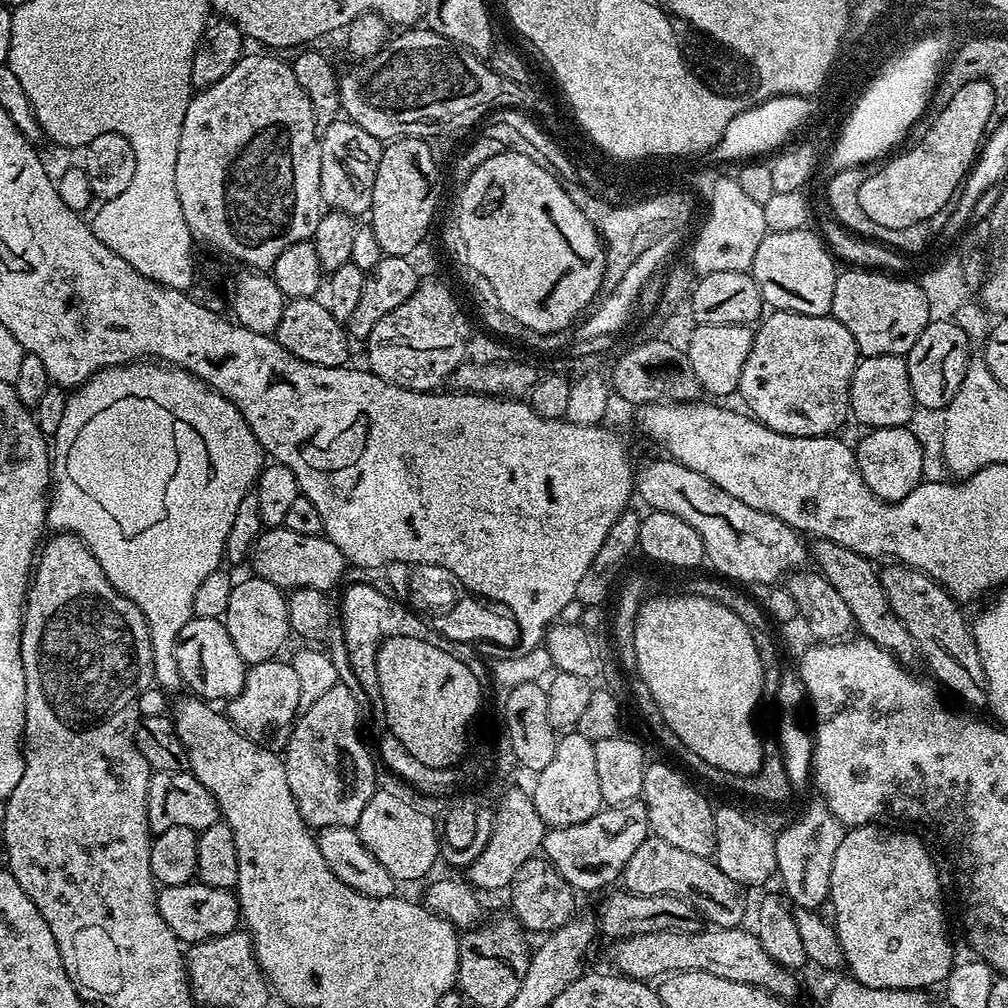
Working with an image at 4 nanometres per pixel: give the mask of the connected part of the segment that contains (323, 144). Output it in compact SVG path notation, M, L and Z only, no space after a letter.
M338 118L319 133L320 199L329 209L353 218L367 213L372 206L374 174L380 161L381 141L376 140L353 120Z

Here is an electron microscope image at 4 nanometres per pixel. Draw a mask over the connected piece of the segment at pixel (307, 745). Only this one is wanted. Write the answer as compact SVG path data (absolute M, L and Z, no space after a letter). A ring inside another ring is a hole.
M341 682L339 684L335 684L334 687L332 687L330 690L326 690L326 694L322 694L322 698L318 698L318 702L314 702L309 706L309 708L303 709L299 713L298 719L295 724L292 726L292 733L290 734L290 738L288 739L288 746L287 748L284 749L282 753L282 759L284 762L284 769L286 770L286 782L290 782L290 794L294 798L294 802L298 806L298 810L302 814L302 818L304 819L305 824L308 825L309 828L313 830L319 830L321 828L333 828L334 826L346 826L347 828L353 827L355 824L357 824L358 821L360 821L360 815L362 814L362 810L366 806L366 802L370 802L370 798L372 795L374 795L378 791L378 784L376 784L376 766L378 767L377 761L374 759L372 761L372 756L370 753L368 753L368 748L366 745L364 745L364 740L362 737L360 737L360 716L358 713L356 713L356 696L357 693L353 691L354 693L351 692L350 689L347 688L346 686L347 683Z

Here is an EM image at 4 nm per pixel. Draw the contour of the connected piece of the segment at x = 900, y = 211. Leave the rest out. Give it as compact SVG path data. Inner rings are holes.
M985 80L968 82L964 91L952 98L942 114L936 117L934 126L922 141L911 145L909 152L901 156L893 155L885 168L868 175L858 192L858 202L870 222L879 222L890 230L902 230L915 223L931 221L931 216L938 215L953 203L964 177L976 163L986 133L993 123L994 101L988 95L991 91L990 82ZM971 92L984 92L984 97L971 96ZM932 148L940 148L940 152L932 152Z

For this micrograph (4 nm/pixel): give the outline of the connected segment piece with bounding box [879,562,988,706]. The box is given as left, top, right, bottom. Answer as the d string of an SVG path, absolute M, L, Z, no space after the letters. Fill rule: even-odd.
M899 562L887 566L889 568L881 567L879 574L890 610L894 610L894 614L902 618L906 630L910 630L910 638L914 638L919 655L932 667L931 675L941 685L944 683L958 699L968 704L987 705L988 683L982 658L978 654L969 621L964 621L960 613L961 605L953 600L940 581L933 580L927 572L919 572L917 568L909 568Z

